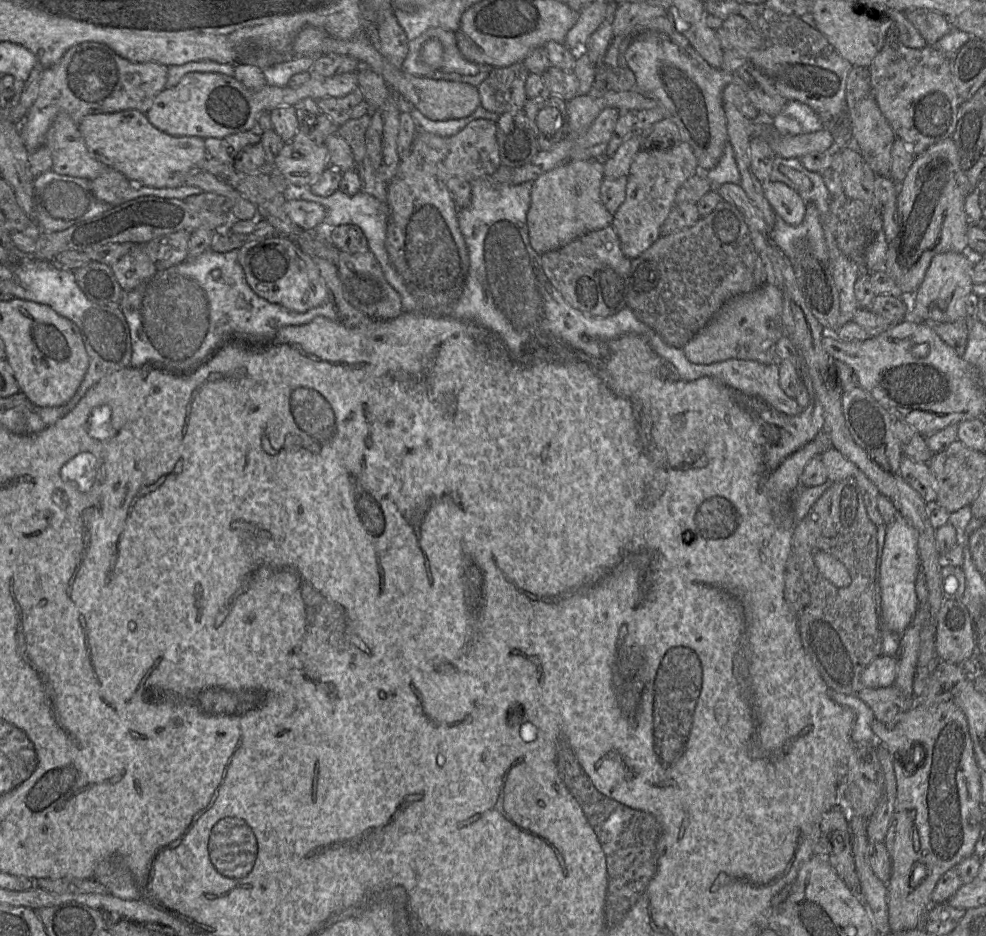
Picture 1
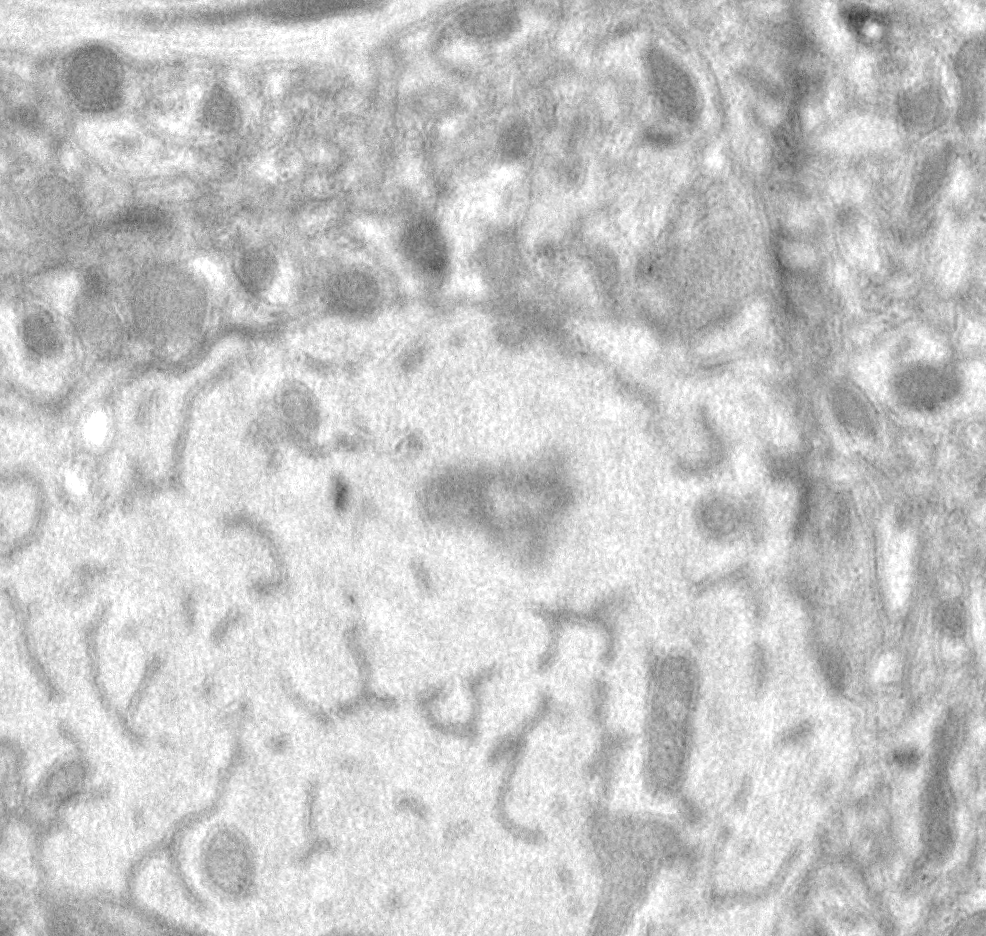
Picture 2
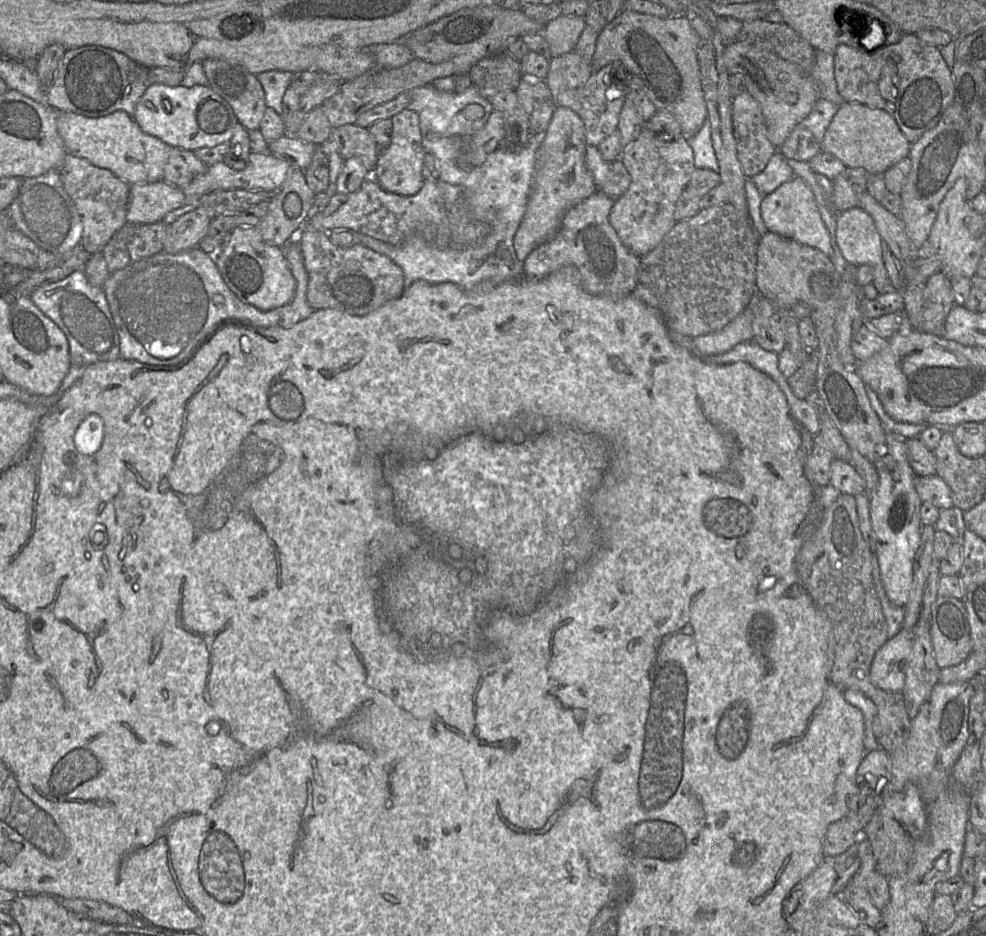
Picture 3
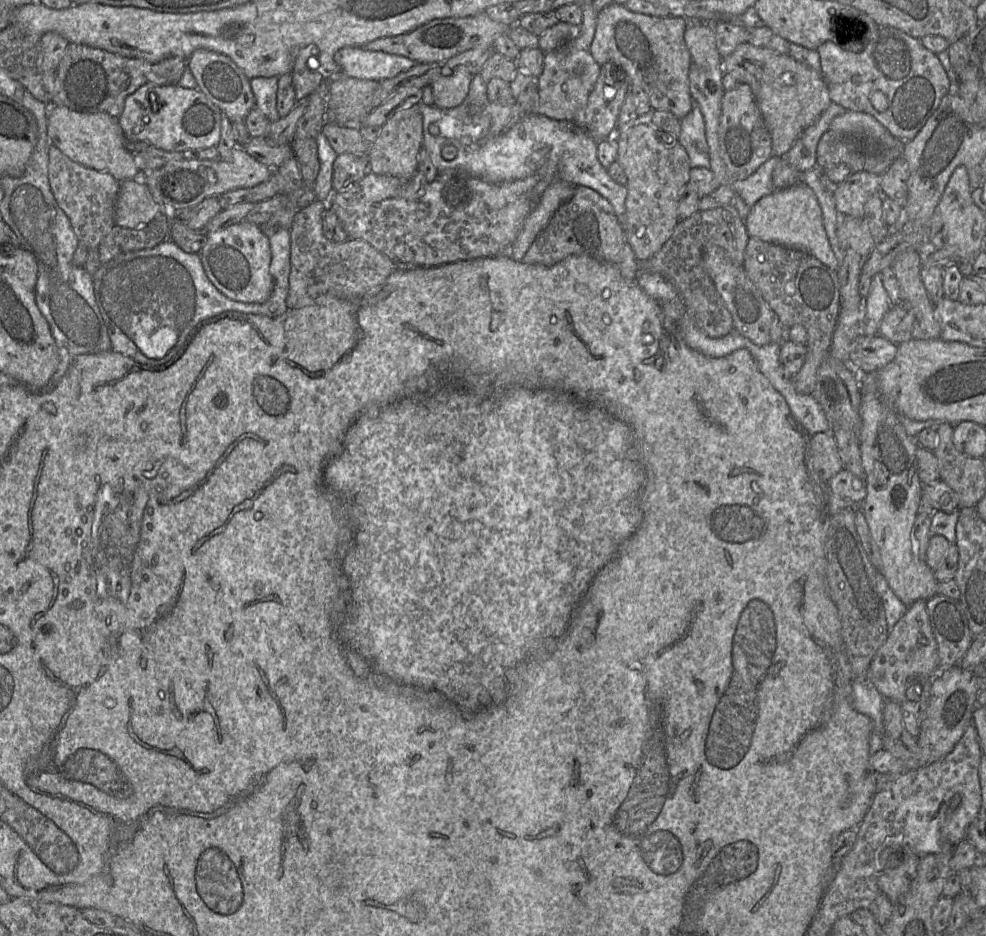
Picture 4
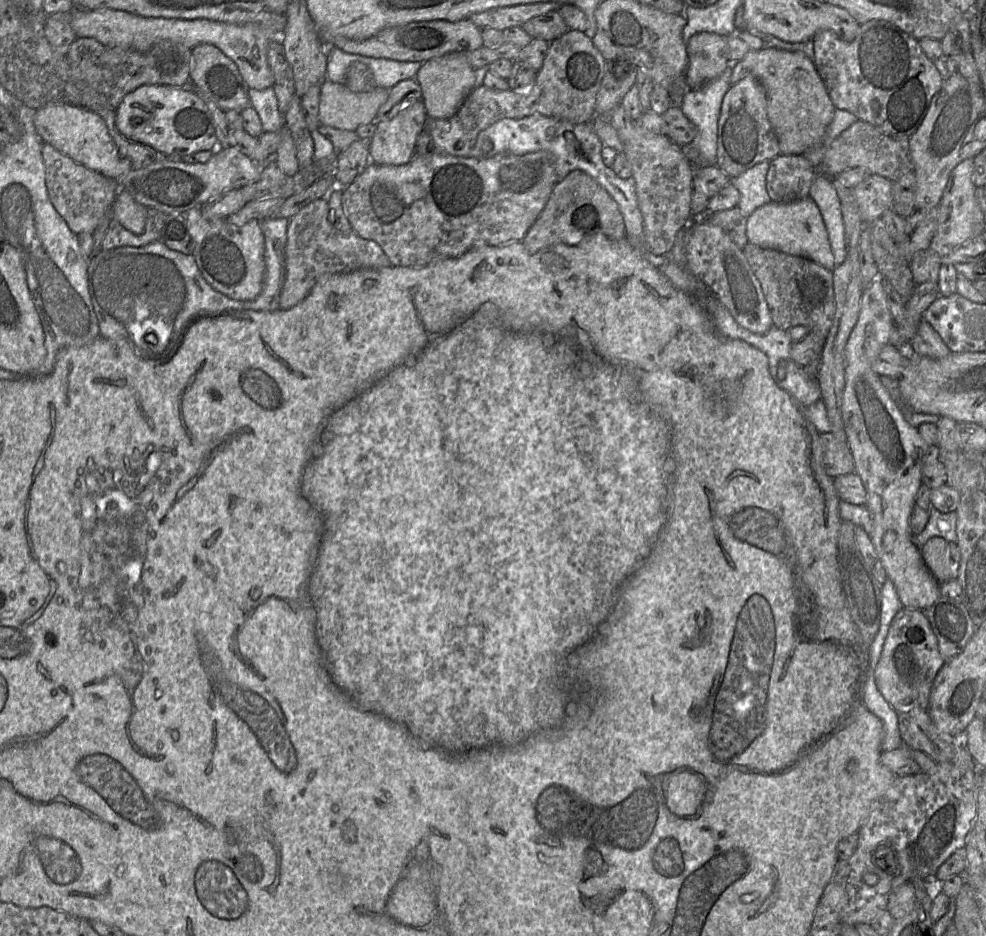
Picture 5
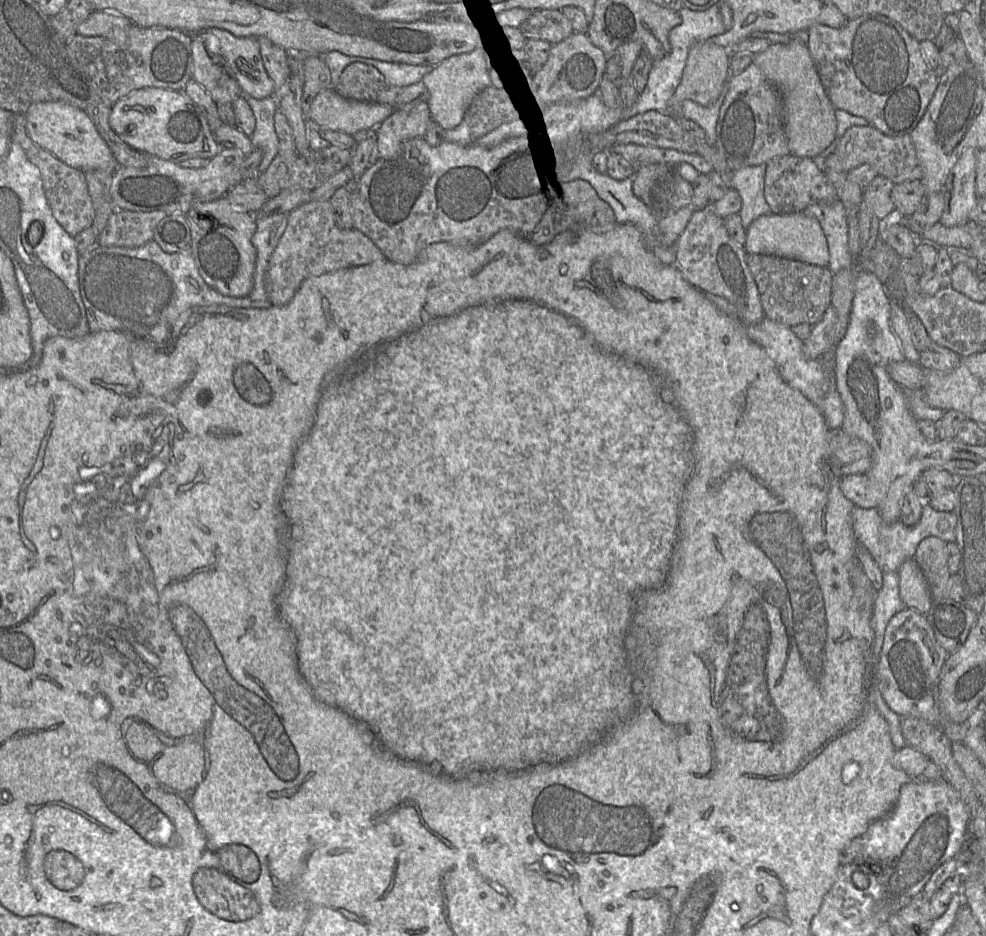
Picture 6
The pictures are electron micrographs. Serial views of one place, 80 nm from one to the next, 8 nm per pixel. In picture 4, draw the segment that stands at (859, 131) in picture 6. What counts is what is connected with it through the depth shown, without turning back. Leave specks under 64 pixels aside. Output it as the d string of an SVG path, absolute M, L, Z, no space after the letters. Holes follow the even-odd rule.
M829 130L821 137L817 146L817 167L825 171L843 163L852 173L861 172L864 171L867 159L884 156L885 147L882 144Z

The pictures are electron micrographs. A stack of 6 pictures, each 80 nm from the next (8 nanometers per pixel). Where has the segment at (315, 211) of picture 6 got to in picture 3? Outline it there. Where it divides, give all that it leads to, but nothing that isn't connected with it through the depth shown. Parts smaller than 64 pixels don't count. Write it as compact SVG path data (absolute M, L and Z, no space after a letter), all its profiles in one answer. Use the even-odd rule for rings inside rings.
M300 230L295 239L301 249L304 266L308 273L307 302L314 310L333 308L353 315L366 315L400 297L405 289L402 269L389 257L366 246L356 244L340 247L329 240L325 231L320 230Z

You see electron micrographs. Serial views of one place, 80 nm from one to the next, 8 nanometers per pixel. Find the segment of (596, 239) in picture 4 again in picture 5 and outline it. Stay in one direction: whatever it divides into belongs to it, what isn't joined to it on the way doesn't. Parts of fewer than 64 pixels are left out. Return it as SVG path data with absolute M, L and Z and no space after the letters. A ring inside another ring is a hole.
M575 170L556 184L545 208L522 242L527 251L534 254L558 243L578 245L584 238L594 235L604 235L612 240L626 238L624 221L608 192L591 176Z

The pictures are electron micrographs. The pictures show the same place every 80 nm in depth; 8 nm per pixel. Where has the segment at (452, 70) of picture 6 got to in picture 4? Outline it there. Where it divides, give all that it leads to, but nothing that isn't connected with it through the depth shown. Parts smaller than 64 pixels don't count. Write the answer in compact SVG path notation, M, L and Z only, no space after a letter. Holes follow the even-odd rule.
M453 71L449 75L440 75L429 85L432 89L432 104L443 109L454 108L463 103L472 83L473 75L467 71Z

